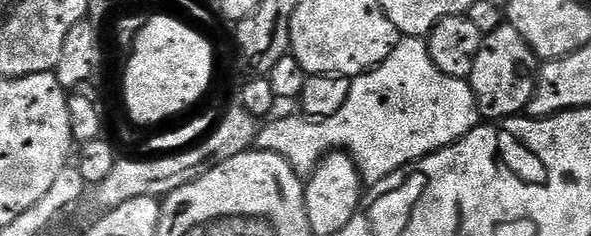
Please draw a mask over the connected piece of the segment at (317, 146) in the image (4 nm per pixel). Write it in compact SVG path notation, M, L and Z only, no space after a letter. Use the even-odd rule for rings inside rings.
M403 37L380 65L354 78L349 87L349 99L345 99L345 107L341 107L337 115L318 119L308 119L303 115L279 116L272 116L260 124L259 134L255 136L255 145L258 148L273 151L273 155L281 155L281 159L285 159L285 163L289 163L289 167L293 167L300 175L314 173L320 161L332 151L348 153L355 160L359 176L367 187L376 185L381 179L393 175L393 171L410 165L412 161L420 161L422 157L452 145L454 141L460 141L467 132L481 123L481 114L470 80L445 75L445 71L441 71L441 67L433 63L429 47L422 37Z

